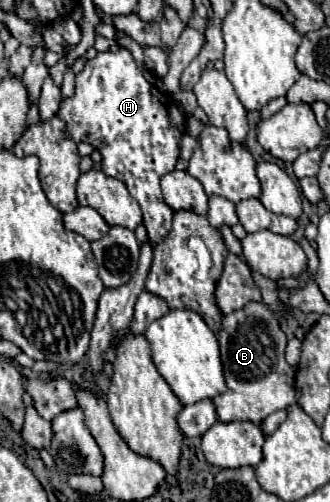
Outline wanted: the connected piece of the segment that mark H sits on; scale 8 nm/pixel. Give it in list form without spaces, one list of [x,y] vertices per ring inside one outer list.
[[[120,48],[118,52],[98,52],[96,58],[88,60],[88,62],[84,64],[84,70],[76,76],[76,94],[74,94],[72,98],[62,100],[62,106],[60,106],[60,110],[58,110],[58,116],[66,122],[68,136],[74,138],[76,142],[88,142],[88,144],[92,144],[96,150],[100,150],[100,154],[102,154],[102,172],[108,174],[108,176],[114,176],[114,178],[122,180],[122,182],[128,186],[130,194],[138,200],[138,204],[140,204],[140,208],[142,208],[142,214],[144,214],[144,226],[146,226],[146,230],[148,230],[148,238],[150,238],[150,242],[156,242],[156,244],[158,244],[158,242],[170,232],[170,226],[172,226],[172,214],[174,214],[174,210],[170,210],[170,206],[168,206],[168,204],[164,202],[164,198],[162,198],[162,192],[160,192],[160,178],[162,178],[166,172],[172,172],[172,170],[174,170],[176,160],[178,160],[178,154],[180,154],[180,152],[178,152],[178,142],[180,142],[182,134],[186,132],[184,118],[182,118],[180,114],[176,114],[176,118],[172,118],[170,112],[168,112],[168,104],[170,104],[170,98],[168,98],[162,90],[158,90],[154,84],[150,84],[150,82],[142,76],[142,70],[136,66],[132,54],[130,54],[126,48]]]

